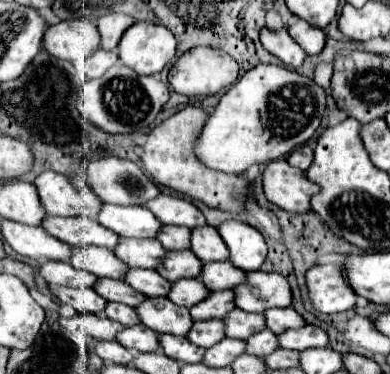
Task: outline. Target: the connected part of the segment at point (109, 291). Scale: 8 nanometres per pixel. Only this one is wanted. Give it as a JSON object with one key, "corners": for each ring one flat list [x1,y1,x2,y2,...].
{"corners":[[99,279,99,283,95,285,95,291,99,295,103,295,103,299,107,299,107,301,125,303,129,307,137,307,139,303,143,303,147,299,147,295,141,295,125,281,115,281,115,279]]}

